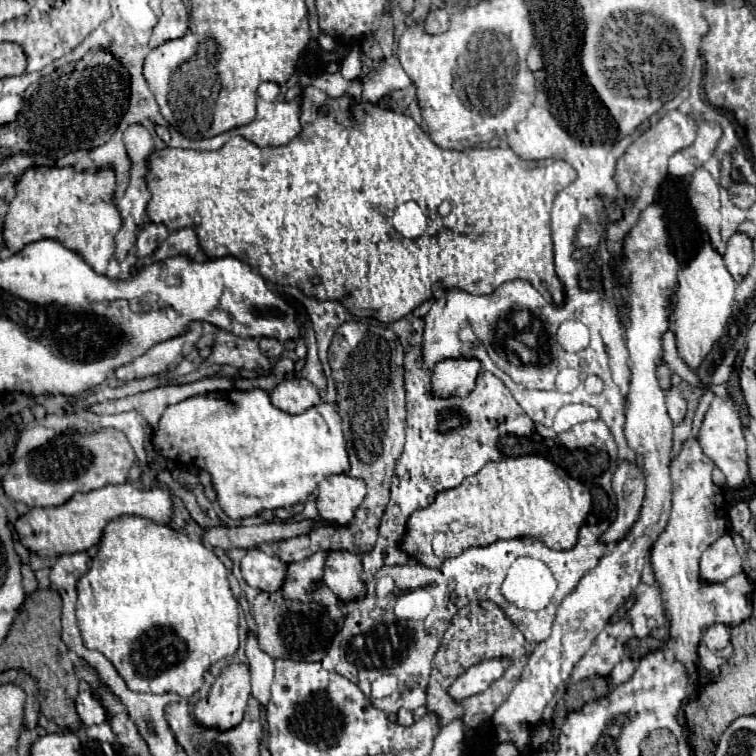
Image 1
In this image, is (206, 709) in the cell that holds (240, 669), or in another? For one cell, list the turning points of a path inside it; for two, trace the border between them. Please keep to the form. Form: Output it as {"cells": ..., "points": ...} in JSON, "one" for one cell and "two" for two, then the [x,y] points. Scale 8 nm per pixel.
{"cells":"one","points":[[224,707]]}

